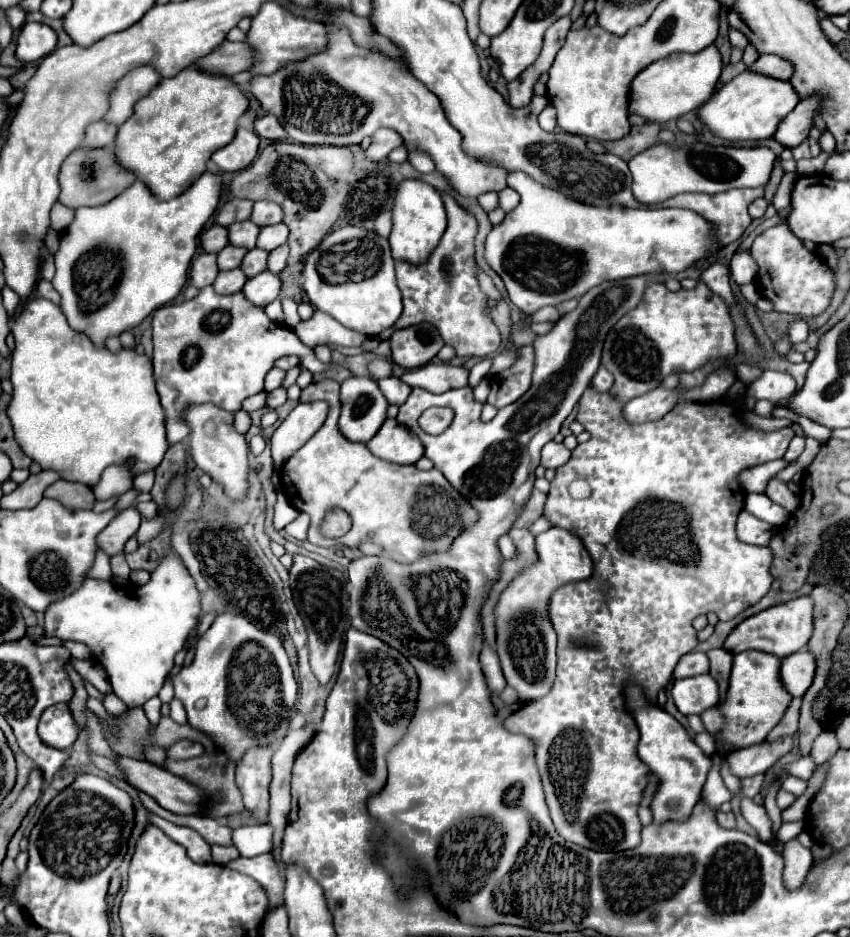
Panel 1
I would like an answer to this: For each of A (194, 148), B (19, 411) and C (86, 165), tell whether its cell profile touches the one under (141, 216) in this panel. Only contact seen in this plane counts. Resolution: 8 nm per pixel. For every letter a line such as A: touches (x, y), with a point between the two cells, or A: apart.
A: touches (172, 197)
B: touches (77, 330)
C: touches (108, 201)

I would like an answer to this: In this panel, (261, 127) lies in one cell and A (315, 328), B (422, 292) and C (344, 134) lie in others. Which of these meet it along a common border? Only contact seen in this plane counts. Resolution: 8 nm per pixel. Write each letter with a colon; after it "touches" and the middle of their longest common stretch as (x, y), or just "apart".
A: apart
B: apart
C: touches (279, 123)

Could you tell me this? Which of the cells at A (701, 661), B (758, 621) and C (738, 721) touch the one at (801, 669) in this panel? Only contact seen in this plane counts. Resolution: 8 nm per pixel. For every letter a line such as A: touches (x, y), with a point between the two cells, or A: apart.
A: apart
B: touches (792, 653)
C: touches (782, 681)

